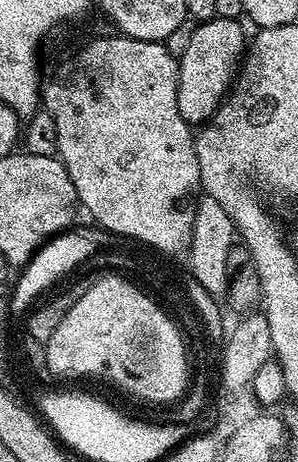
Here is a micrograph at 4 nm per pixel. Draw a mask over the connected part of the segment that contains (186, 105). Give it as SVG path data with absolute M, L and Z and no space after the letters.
M212 17L209 21L196 24L191 30L189 47L179 57L179 82L177 83L177 111L181 111L181 119L185 119L192 127L202 126L210 121L220 105L223 104L231 87L235 83L239 67L245 56L245 38L238 21Z

